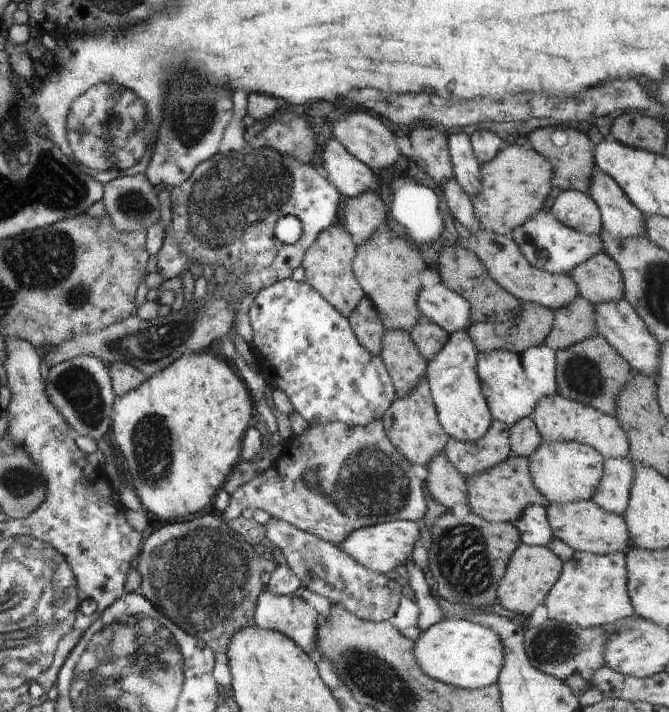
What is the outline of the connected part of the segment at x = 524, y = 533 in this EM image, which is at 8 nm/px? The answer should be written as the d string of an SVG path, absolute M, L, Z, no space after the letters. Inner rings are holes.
M545 505L528 506L521 518L514 523L519 531L521 542L534 547L548 547L554 539Z

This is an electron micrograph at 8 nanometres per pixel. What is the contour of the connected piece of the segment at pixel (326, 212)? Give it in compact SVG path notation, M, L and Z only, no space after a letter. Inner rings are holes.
M254 142L254 146L256 146L256 148L246 146L246 148L242 148L239 152L232 152L229 154L218 152L209 160L203 161L182 185L170 189L172 223L165 230L166 236L164 245L157 254L158 270L165 280L174 277L180 278L181 272L185 269L196 270L199 266L203 266L203 264L208 264L213 268L216 268L217 265L222 265L226 268L226 271L238 271L243 276L242 280L247 288L247 294L250 293L256 295L260 289L270 287L276 282L290 279L294 270L301 266L305 253L310 249L310 246L313 246L316 238L318 238L323 231L326 231L326 228L329 228L334 224L336 213L338 212L338 206L341 201L344 200L344 197L341 196L341 193L336 189L336 186L333 186L326 178L324 178L324 176L320 176L312 164L306 165L298 162L298 160L294 160L294 158L286 158L277 151L274 151L273 149L270 150L270 148L266 146L260 146L260 144L256 144L256 142ZM286 214L296 216L296 218L302 222L303 227L302 238L292 245L282 244L282 242L279 242L274 237L275 225L278 218Z

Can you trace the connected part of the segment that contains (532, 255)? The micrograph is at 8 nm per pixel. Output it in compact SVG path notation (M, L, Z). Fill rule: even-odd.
M545 208L528 216L522 224L516 226L510 238L531 266L554 275L570 275L579 265L604 251L600 234L588 235L570 229Z

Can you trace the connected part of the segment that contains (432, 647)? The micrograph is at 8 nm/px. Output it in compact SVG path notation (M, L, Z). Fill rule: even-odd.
M462 617L446 619L422 631L415 640L415 658L421 670L432 679L458 689L479 690L499 680L505 654L498 634Z

